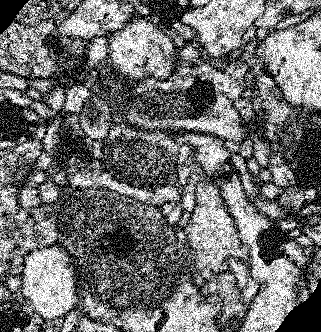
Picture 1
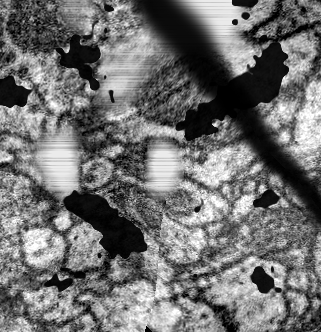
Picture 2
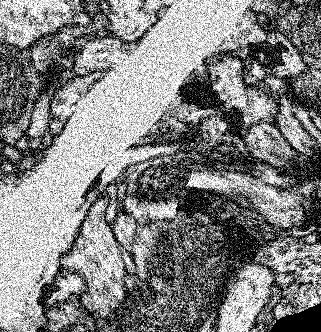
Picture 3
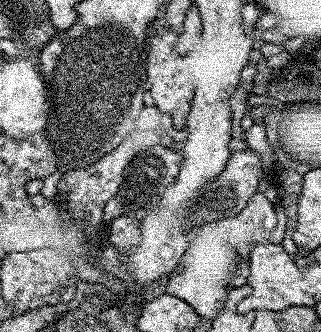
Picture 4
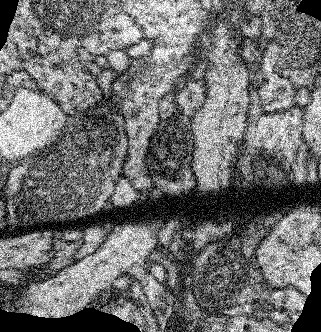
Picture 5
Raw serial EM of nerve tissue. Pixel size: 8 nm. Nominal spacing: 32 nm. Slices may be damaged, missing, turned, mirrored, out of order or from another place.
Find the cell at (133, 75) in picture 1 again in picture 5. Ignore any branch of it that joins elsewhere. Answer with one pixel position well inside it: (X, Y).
(283, 130)

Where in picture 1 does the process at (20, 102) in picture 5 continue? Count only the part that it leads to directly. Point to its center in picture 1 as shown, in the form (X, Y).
(48, 282)

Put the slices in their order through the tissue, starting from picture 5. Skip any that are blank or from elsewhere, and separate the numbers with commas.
5, 4, 3, 2, 1

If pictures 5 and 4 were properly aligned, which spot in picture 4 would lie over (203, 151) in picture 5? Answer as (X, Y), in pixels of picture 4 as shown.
(166, 205)

